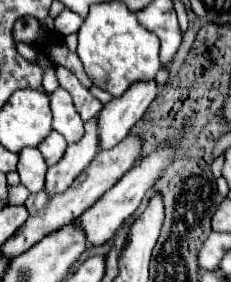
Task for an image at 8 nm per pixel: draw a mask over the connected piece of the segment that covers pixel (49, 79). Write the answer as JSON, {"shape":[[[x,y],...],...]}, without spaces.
{"shape":[[[50,67],[50,69],[44,71],[42,85],[44,85],[44,89],[46,89],[48,93],[52,93],[52,91],[56,91],[56,89],[60,87],[60,85],[58,85],[58,79],[56,79],[56,69],[54,69],[54,67]]]}

